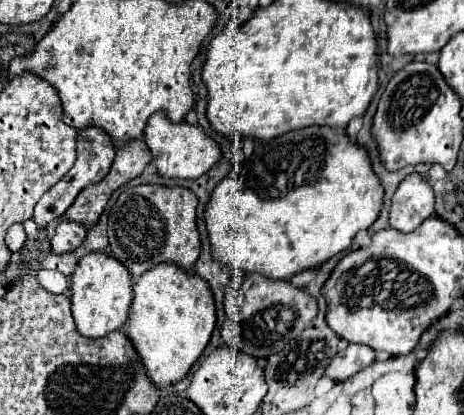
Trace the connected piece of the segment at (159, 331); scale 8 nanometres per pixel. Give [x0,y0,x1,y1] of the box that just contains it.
[126,262,214,386]

